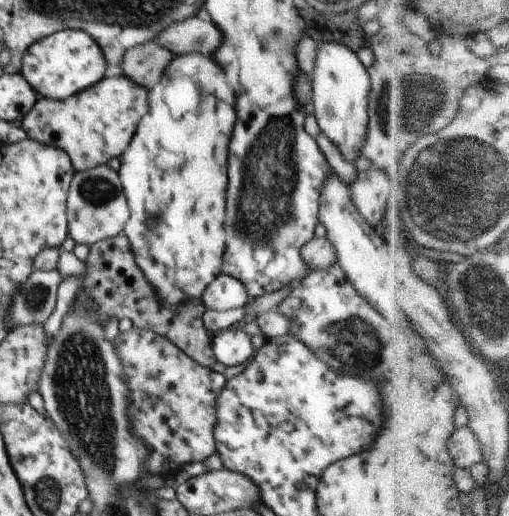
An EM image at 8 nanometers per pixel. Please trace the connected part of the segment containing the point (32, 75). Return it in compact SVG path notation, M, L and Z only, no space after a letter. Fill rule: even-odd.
M65 29L42 38L25 50L21 62L23 78L39 98L65 100L97 84L107 70L107 60L97 42L84 30Z

